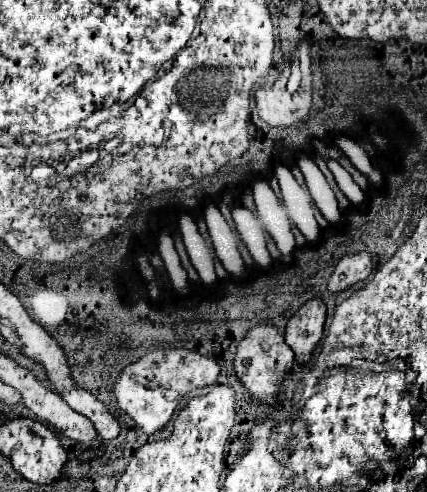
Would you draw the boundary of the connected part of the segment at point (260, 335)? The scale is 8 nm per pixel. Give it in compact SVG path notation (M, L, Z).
M259 322L239 340L233 368L239 380L245 384L245 388L251 392L255 400L277 406L279 404L279 398L277 398L279 382L283 380L283 374L293 366L293 362L295 362L295 354L283 340L283 334L279 332L279 328L271 322Z

